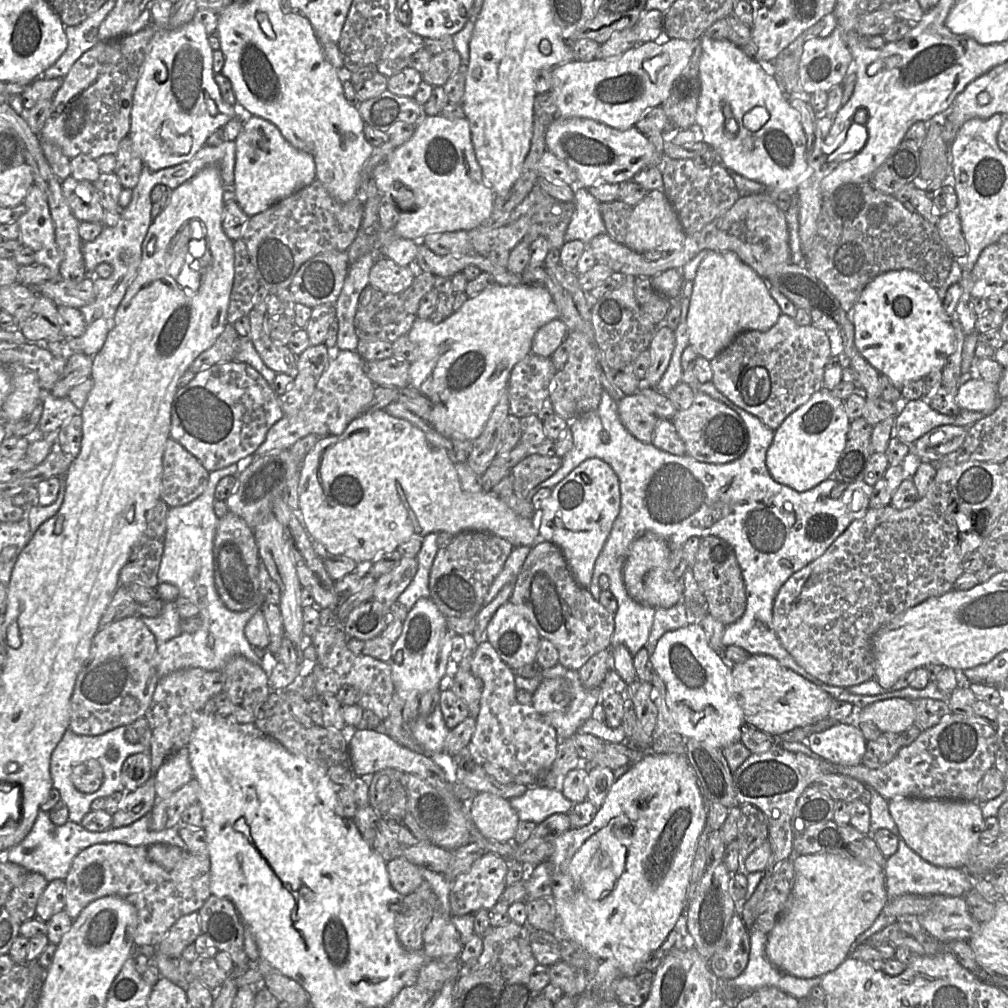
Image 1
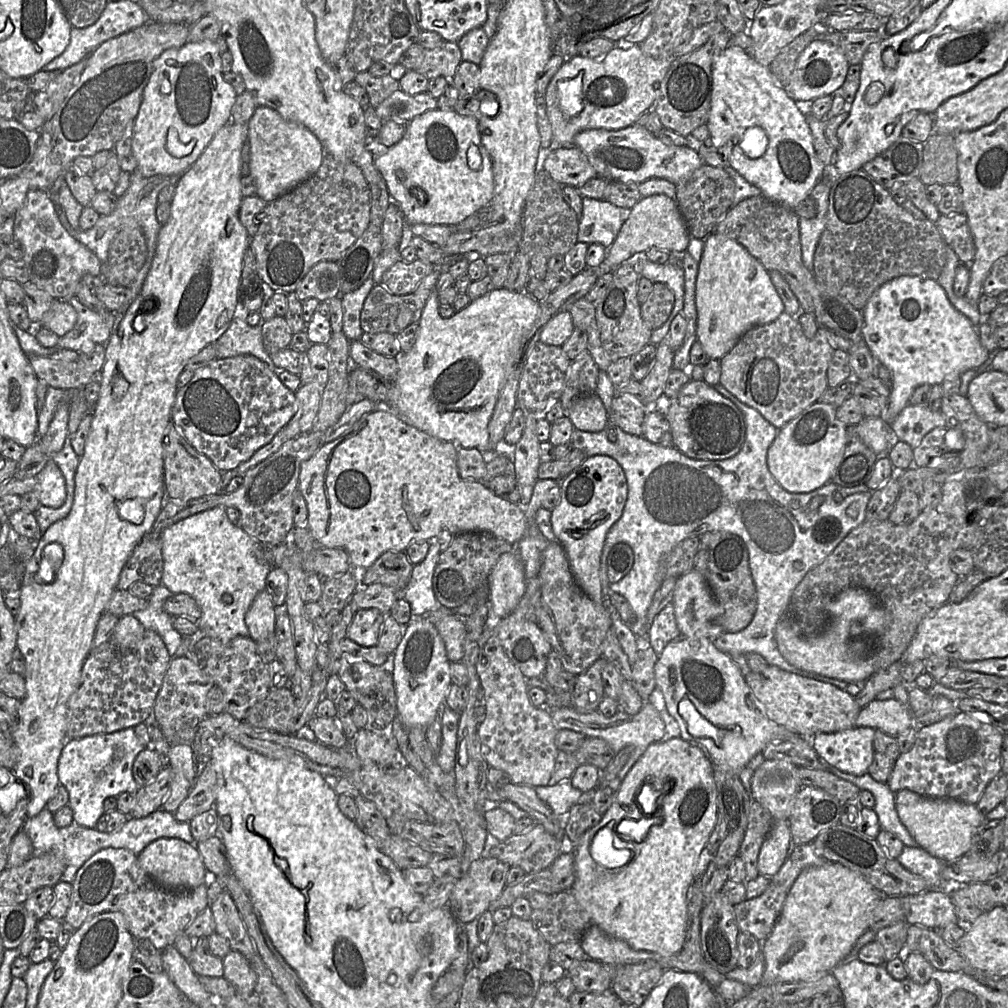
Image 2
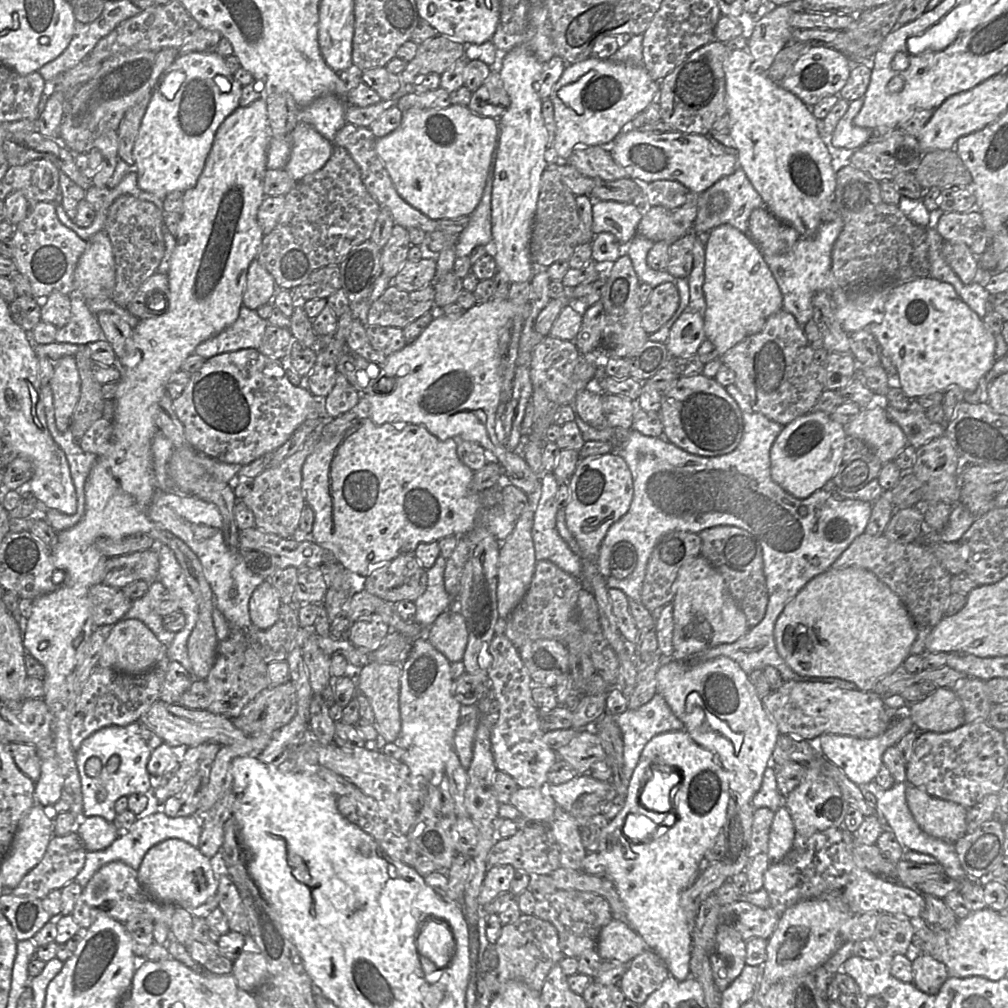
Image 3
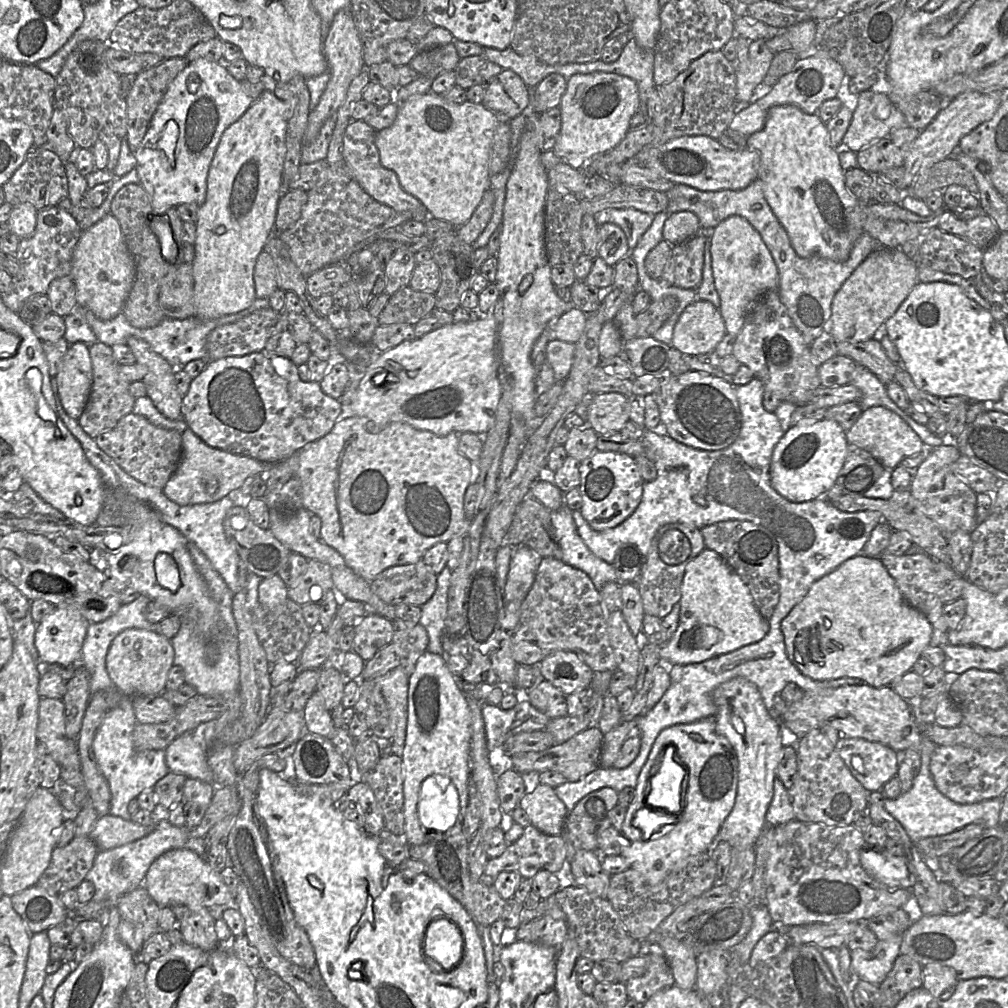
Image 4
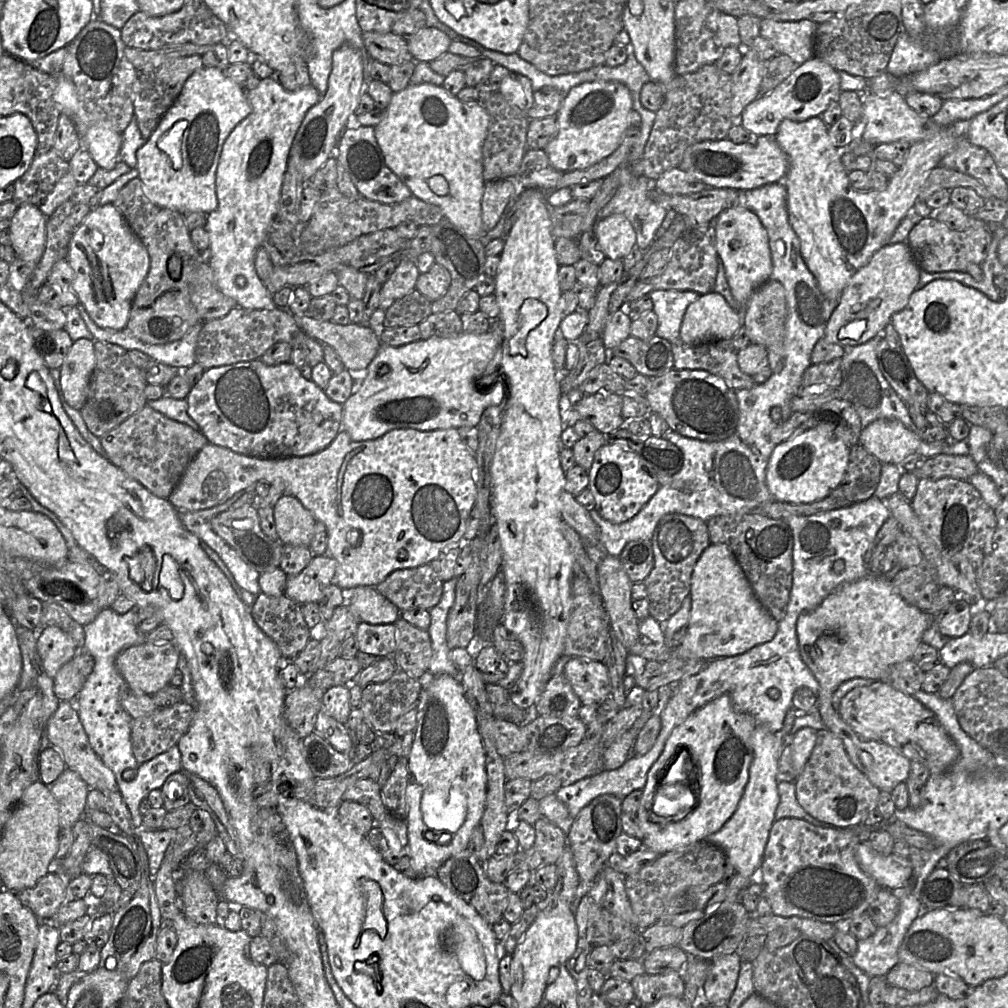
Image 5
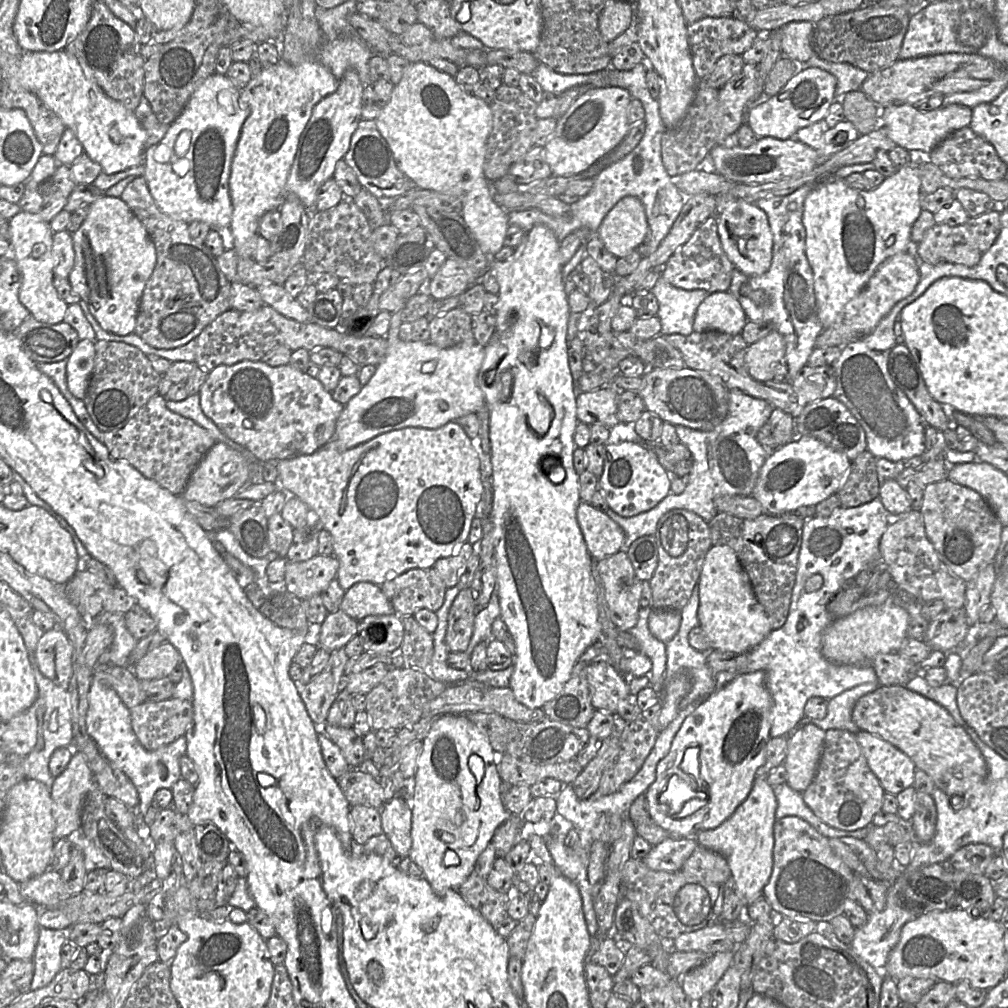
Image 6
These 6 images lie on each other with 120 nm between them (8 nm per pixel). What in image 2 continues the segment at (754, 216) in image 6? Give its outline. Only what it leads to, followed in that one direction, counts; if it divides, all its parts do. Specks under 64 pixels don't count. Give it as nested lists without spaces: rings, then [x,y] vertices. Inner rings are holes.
[[[711,233],[704,243],[696,280],[697,341],[709,359],[721,359],[750,328],[775,321],[783,312],[784,304],[777,293],[769,271],[741,244],[718,233]]]

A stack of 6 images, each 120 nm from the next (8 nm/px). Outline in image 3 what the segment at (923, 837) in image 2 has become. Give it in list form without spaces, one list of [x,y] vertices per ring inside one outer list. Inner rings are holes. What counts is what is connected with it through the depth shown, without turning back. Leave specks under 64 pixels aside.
[[[912,785],[905,791],[907,805],[928,835],[955,844],[967,834],[967,808],[928,794]]]

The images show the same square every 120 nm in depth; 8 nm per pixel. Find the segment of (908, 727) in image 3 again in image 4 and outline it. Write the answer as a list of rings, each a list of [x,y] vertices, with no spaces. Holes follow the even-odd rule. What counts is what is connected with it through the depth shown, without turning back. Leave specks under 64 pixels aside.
[[[824,726],[822,730],[852,776],[867,791],[879,791],[890,779],[896,777],[902,752],[897,752],[879,742],[847,737],[832,726]],[[856,755],[863,758],[867,768],[865,773],[860,773],[851,766],[852,758]]]

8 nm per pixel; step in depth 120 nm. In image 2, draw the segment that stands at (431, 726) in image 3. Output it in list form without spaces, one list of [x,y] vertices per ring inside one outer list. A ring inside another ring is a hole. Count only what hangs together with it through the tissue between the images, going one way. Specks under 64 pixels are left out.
[[[414,617],[405,626],[404,636],[390,656],[392,678],[396,693],[398,716],[409,728],[429,726],[437,718],[439,709],[452,685],[450,664],[444,642],[436,626],[422,617]]]

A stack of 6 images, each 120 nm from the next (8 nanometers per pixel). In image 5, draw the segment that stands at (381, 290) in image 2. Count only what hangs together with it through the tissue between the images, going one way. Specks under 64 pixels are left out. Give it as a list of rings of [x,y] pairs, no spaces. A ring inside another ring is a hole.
[[[417,289],[396,300],[385,310],[384,328],[419,324],[432,314],[432,302]]]

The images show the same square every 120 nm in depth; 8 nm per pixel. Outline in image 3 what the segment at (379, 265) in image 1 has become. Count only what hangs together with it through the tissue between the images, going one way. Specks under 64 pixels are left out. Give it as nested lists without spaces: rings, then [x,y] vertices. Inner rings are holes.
[[[422,258],[417,261],[407,259],[392,285],[403,291],[421,290],[430,285],[436,275],[437,261],[434,258]]]

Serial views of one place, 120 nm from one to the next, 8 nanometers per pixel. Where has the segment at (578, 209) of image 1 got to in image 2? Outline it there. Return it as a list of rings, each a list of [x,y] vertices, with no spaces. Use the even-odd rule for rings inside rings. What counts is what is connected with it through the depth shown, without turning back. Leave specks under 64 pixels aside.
[[[583,198],[577,240],[609,248],[615,241],[631,209],[620,208],[606,200]]]

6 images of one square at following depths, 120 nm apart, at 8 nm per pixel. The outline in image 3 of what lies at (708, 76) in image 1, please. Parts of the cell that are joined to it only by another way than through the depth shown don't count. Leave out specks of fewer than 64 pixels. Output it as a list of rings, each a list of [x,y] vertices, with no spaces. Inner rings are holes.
[[[737,49],[728,54],[724,62],[725,73],[725,103],[727,107],[727,116],[729,118],[729,135],[735,142],[737,149],[738,168],[742,168],[746,176],[750,180],[755,190],[762,197],[766,208],[777,218],[791,225],[800,236],[810,236],[816,232],[823,222],[823,213],[825,213],[831,203],[834,201],[834,193],[836,187],[836,172],[832,168],[832,156],[827,146],[823,142],[819,129],[818,120],[814,117],[812,110],[804,104],[792,92],[784,89],[780,83],[772,81],[766,73],[754,72],[751,70],[752,56],[747,49]]]

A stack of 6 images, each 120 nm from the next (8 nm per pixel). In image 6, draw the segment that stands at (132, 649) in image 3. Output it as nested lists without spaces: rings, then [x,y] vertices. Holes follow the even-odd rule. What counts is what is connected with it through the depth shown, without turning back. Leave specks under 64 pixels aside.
[[[168,641],[145,654],[131,668],[139,680],[168,677],[181,662],[178,650]]]

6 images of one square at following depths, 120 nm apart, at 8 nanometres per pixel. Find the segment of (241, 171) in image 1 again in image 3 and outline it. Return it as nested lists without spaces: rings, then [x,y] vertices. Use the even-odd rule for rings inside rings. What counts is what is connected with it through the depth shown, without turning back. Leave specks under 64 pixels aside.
[[[299,121],[291,133],[291,152],[284,169],[299,181],[324,167],[333,145],[311,125]]]

